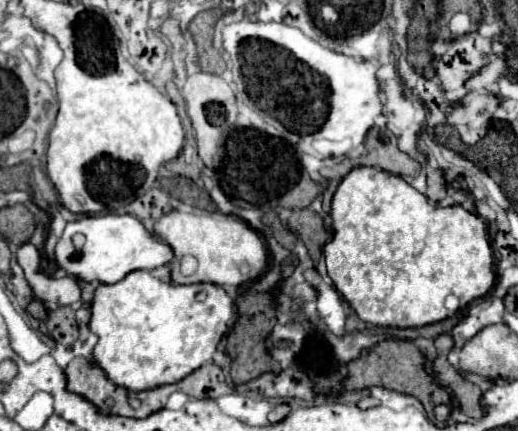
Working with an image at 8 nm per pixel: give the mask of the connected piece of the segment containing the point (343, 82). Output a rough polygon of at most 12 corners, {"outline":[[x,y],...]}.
{"outline":[[243,18],[329,84],[329,116],[295,146],[319,158],[365,142],[383,110],[373,64],[281,22]]}

